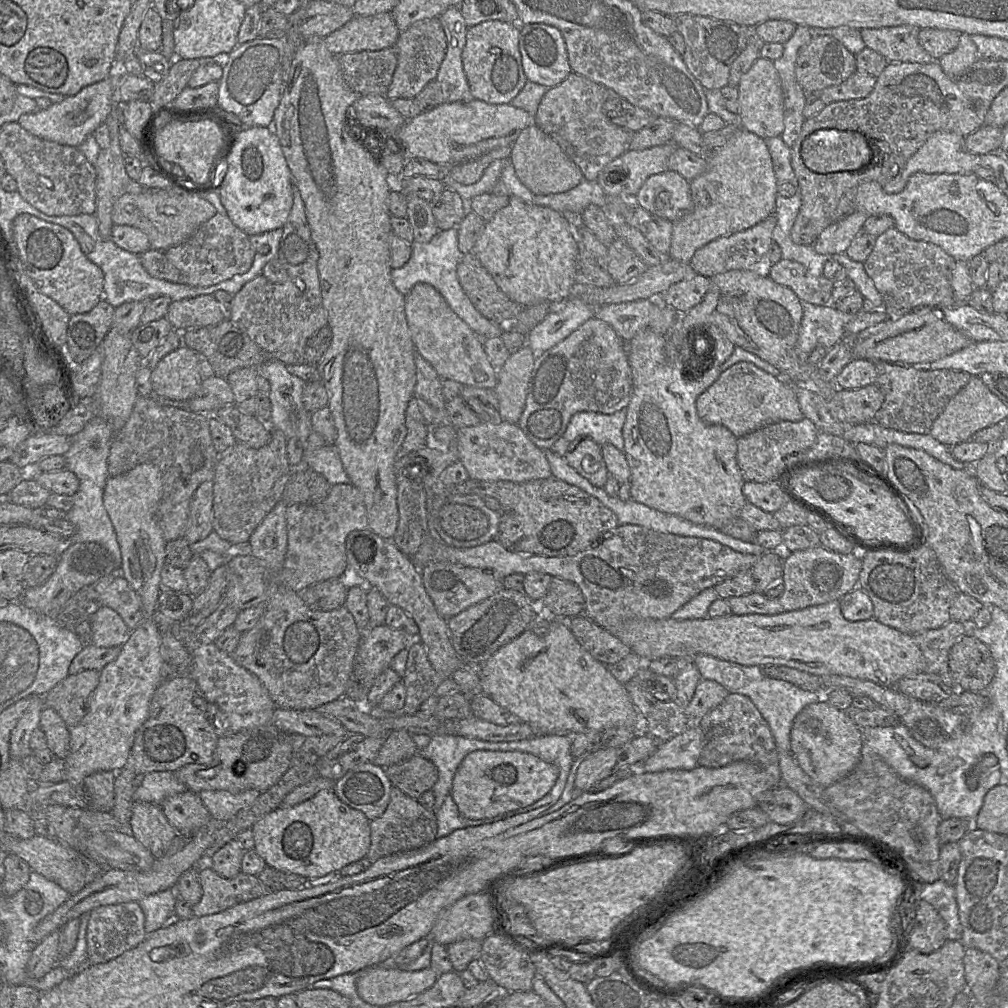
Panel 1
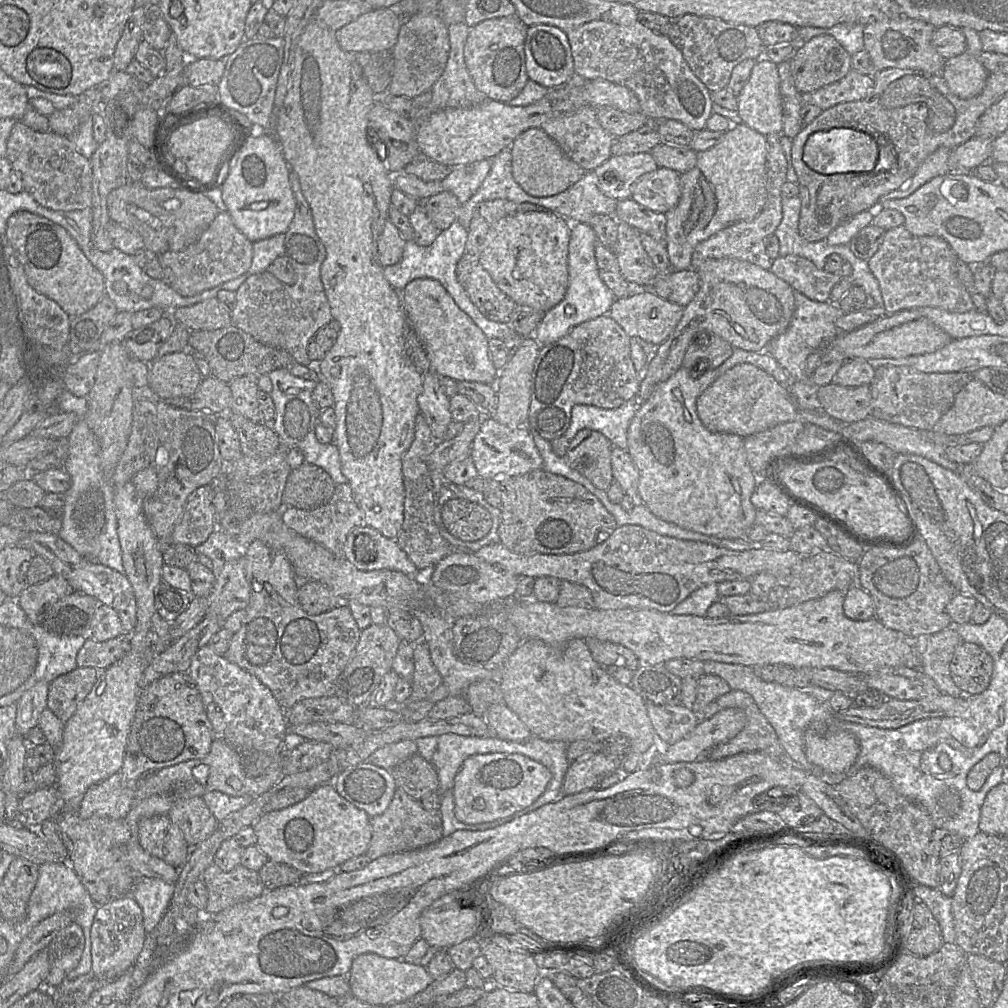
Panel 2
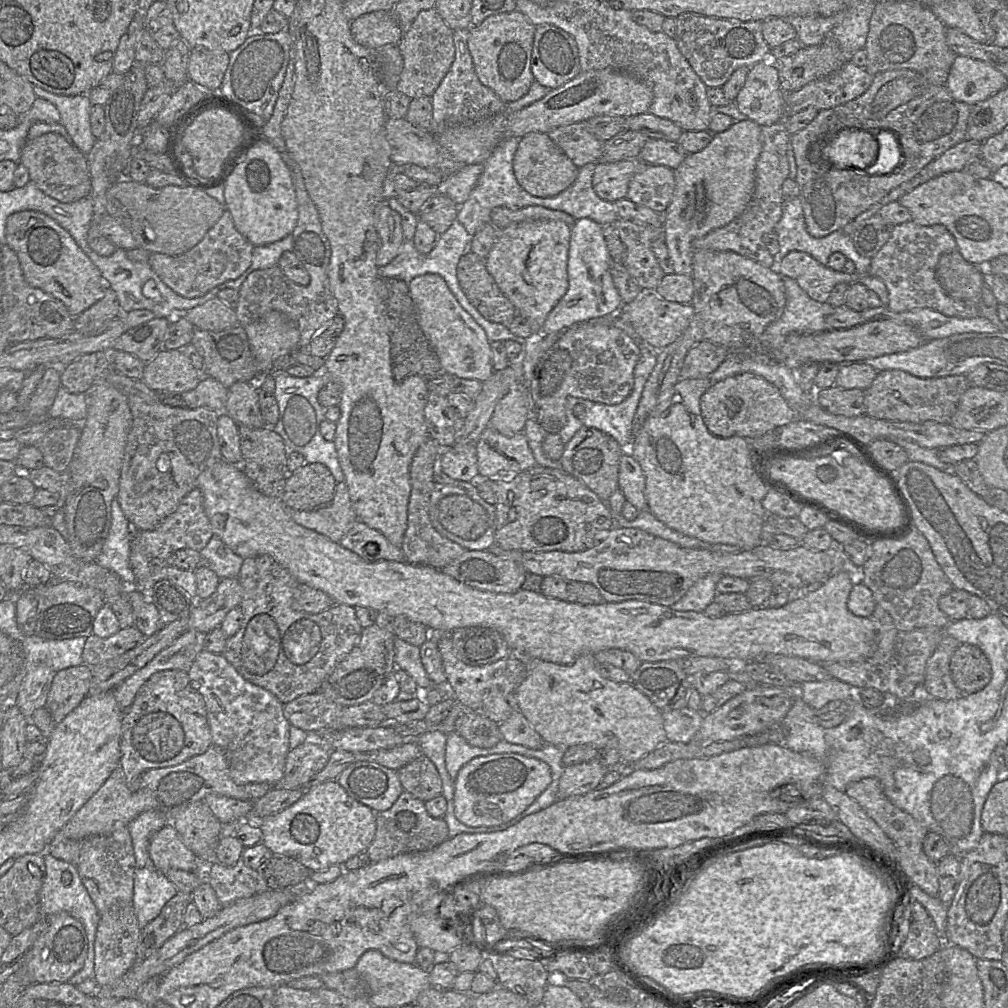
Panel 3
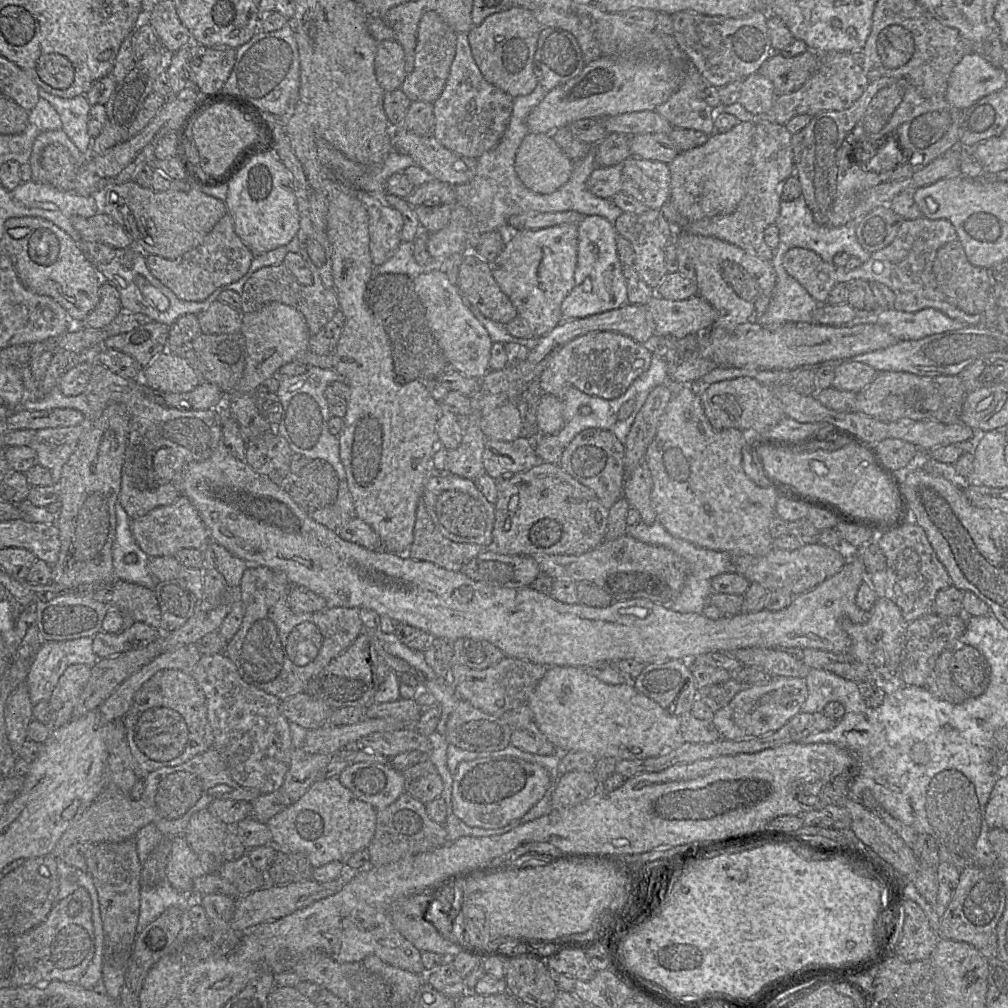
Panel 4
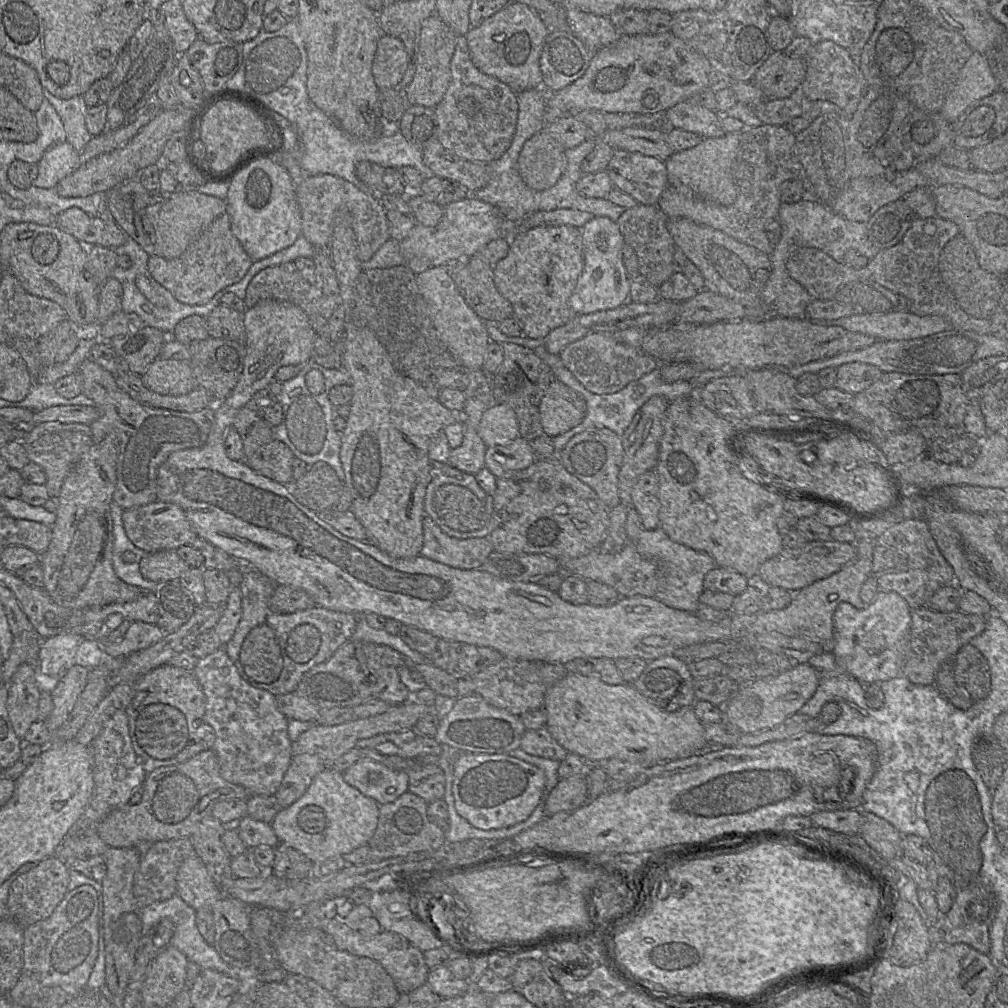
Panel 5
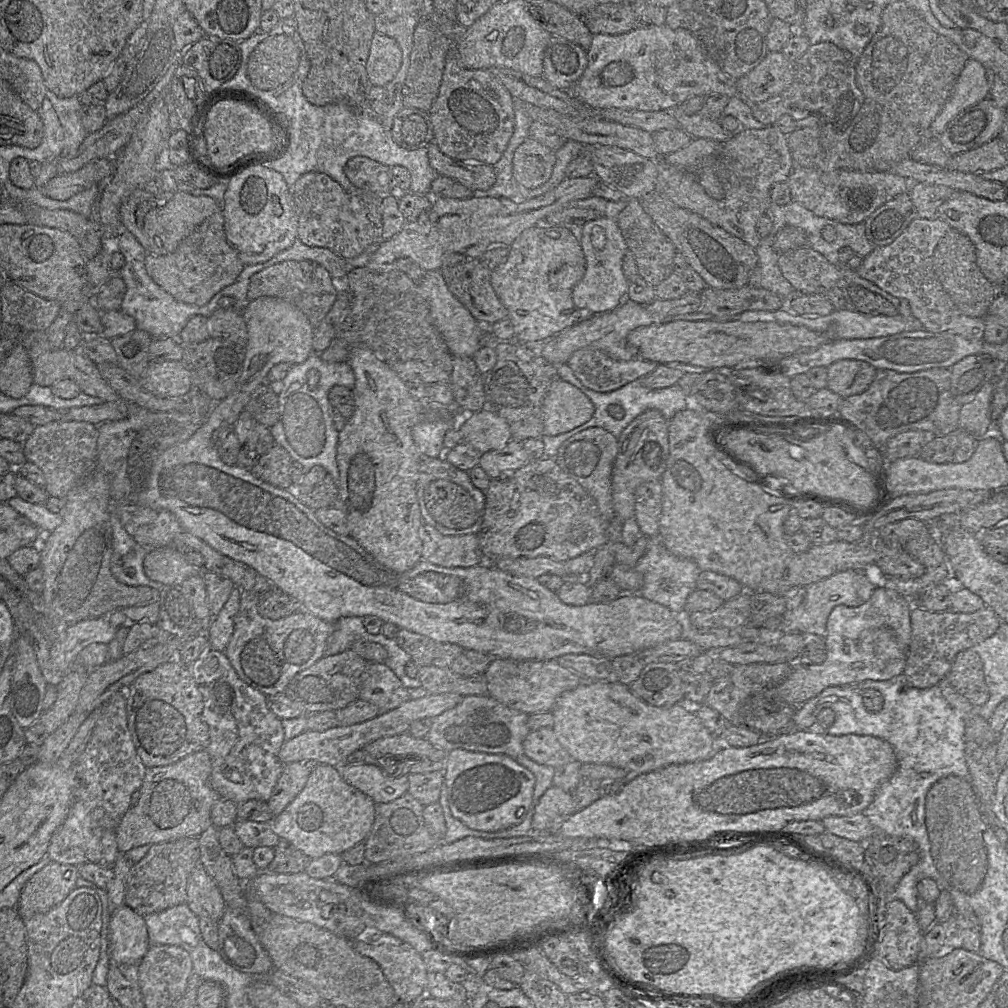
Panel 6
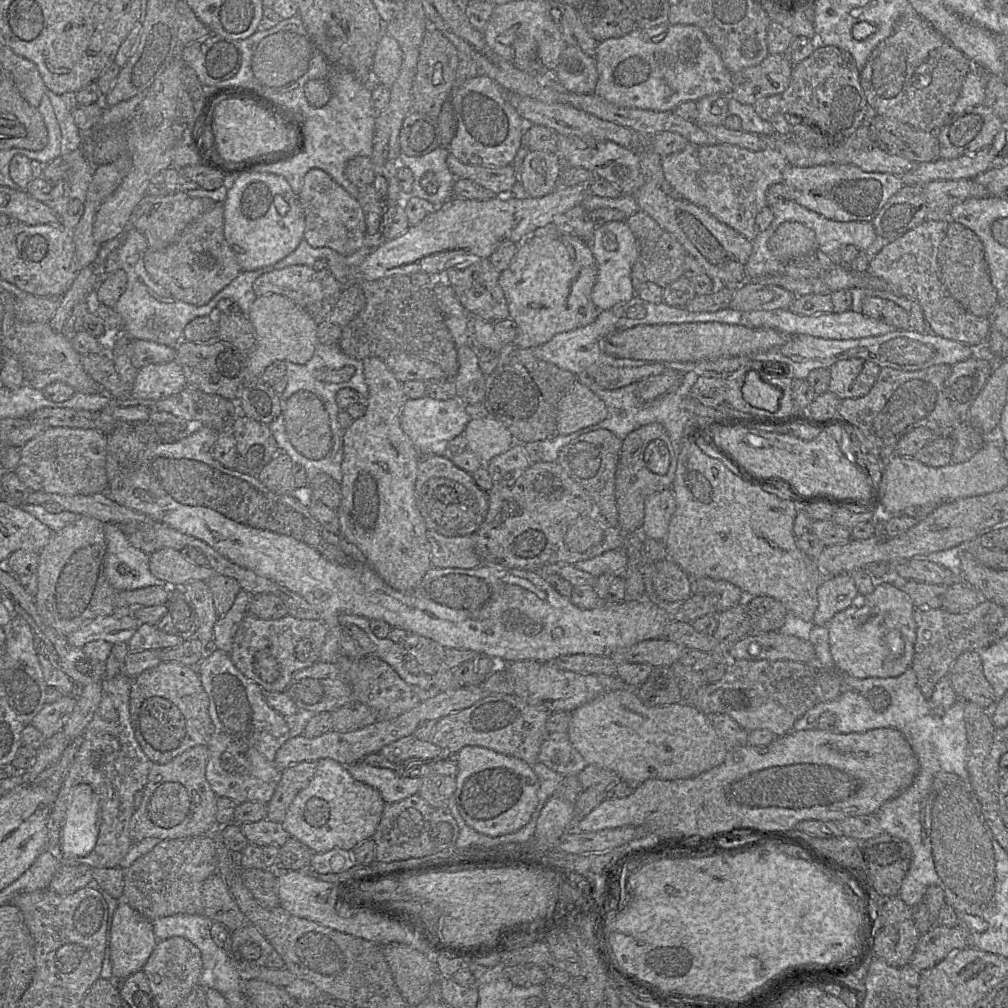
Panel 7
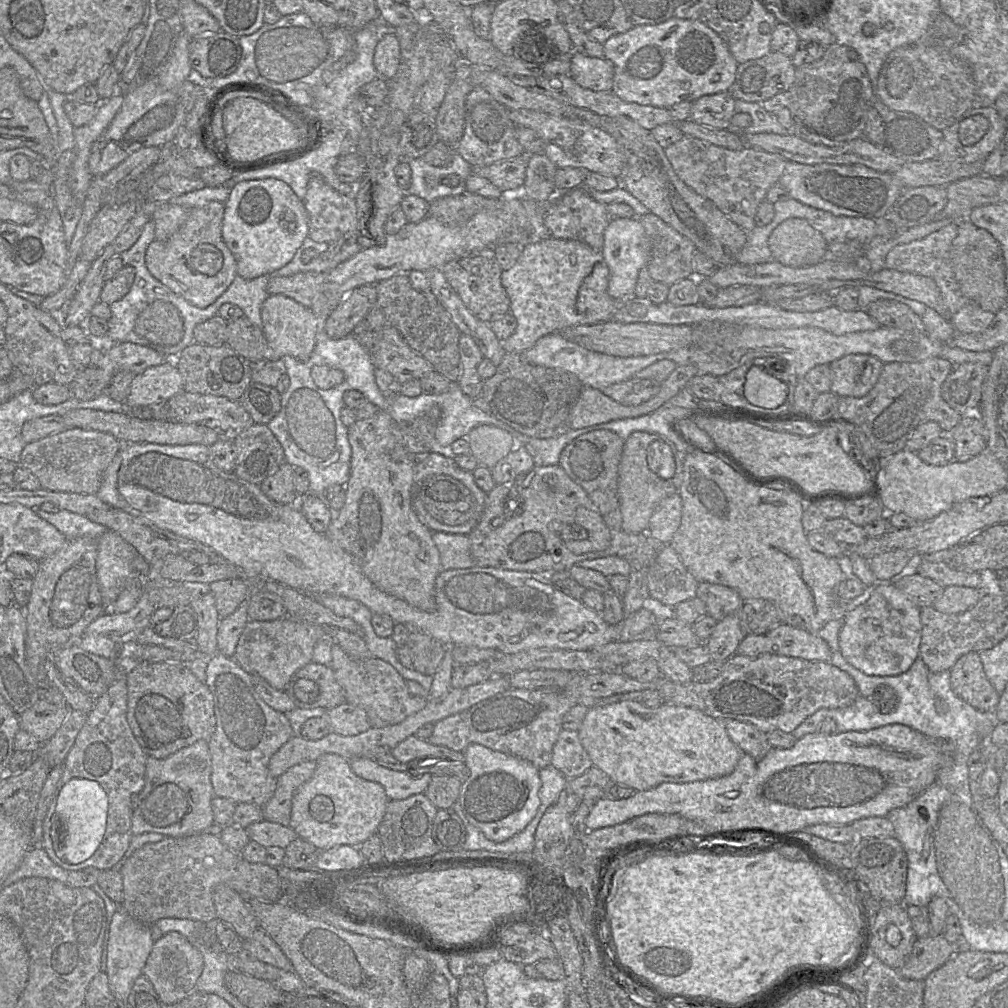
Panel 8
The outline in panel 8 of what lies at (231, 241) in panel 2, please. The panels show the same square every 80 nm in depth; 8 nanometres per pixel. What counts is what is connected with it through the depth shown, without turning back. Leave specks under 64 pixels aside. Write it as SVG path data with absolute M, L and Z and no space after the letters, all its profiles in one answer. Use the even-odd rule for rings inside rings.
M218 201L193 208L189 211L184 224L169 239L165 241L154 239L146 250L146 266L152 276L198 308L205 308L214 303L237 275L237 261L222 238L223 216L224 203Z

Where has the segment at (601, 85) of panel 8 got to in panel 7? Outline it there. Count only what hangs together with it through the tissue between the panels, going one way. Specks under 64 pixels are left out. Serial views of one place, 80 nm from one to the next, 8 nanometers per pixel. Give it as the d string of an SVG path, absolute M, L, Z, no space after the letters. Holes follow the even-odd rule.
M567 45L560 55L554 73L569 92L594 93L598 81L596 60L579 48Z

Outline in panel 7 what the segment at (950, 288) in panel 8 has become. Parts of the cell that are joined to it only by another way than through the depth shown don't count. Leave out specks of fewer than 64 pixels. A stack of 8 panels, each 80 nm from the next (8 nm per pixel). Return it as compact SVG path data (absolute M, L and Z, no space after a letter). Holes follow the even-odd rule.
M925 220L884 246L869 263L868 272L888 282L895 295L918 303L930 332L971 347L981 347L986 344L991 331L989 318L975 316L967 311L951 296L942 282L937 254L950 222Z

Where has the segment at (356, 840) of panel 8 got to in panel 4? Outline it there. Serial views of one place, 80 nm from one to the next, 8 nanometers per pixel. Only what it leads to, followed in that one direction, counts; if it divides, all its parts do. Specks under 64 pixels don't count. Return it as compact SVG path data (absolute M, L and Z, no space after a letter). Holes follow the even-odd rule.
M338 777L315 781L296 802L268 820L272 844L280 850L303 853L313 868L329 862L344 862L359 850L366 849L376 831L377 811L359 800Z

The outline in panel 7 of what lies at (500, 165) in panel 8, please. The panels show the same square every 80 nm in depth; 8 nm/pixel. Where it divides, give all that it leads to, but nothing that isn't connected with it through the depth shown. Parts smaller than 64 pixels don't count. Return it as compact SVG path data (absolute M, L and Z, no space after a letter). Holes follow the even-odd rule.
M450 153L446 163L449 170L457 178L469 179L492 191L495 195L507 195L517 182L517 174L511 164L504 167L471 165L461 162Z

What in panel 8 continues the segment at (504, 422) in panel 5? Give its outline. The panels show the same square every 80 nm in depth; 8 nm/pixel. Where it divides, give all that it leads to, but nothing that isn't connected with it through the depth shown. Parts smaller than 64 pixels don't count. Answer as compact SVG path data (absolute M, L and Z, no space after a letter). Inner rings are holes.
M491 424L474 427L468 433L467 440L470 453L480 465L490 469L517 445L511 432Z

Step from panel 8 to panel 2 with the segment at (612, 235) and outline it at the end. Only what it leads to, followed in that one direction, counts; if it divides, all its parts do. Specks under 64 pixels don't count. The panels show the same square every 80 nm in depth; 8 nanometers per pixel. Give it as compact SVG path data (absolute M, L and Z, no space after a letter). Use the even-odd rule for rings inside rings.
M572 223L568 254L569 285L564 299L554 308L544 313L533 337L540 345L548 345L564 337L574 327L608 315L615 296L599 276L595 258L595 246L598 243L593 228L585 223Z

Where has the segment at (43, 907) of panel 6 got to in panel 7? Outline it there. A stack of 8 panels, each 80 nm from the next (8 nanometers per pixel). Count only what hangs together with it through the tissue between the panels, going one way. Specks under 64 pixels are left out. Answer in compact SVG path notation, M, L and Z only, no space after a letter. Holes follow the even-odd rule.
M86 864L62 865L53 876L48 889L59 894L69 895L86 887L93 880L93 868Z

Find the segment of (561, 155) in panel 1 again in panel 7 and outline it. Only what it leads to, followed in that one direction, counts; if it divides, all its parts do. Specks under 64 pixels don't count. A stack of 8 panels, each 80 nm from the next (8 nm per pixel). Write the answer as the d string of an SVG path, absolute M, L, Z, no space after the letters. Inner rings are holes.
M529 150L520 166L520 183L529 197L543 197L558 183L560 161L555 153Z

